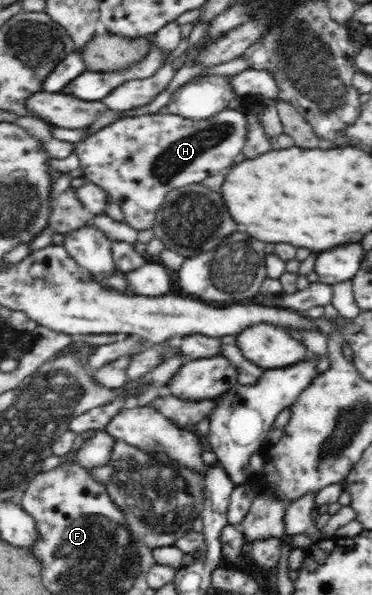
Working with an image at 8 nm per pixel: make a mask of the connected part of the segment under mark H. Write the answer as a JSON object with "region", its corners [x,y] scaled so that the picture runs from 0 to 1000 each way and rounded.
{"region":[[[605,182],[562,200],[497,200],[484,193],[390,192],[379,197],[320,198],[304,210],[245,225],[234,237],[204,239],[199,254],[210,261],[215,284],[223,284],[234,304],[282,319],[320,343],[333,371],[358,385],[406,385],[419,355],[444,338],[454,321],[478,314],[535,309],[546,301],[621,281],[632,264],[653,254],[664,237],[664,198],[648,185]]]}

